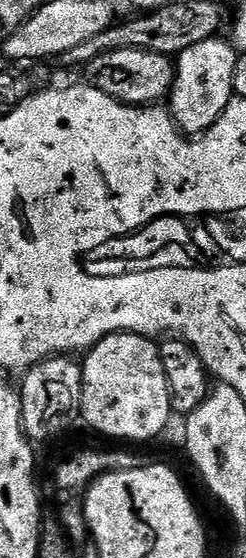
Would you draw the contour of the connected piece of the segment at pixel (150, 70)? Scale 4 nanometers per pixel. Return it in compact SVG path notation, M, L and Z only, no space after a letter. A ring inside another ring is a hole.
M118 49L112 53L102 53L86 65L87 82L102 93L114 97L119 103L134 107L159 104L169 98L172 82L176 79L176 64L167 55L142 49Z

